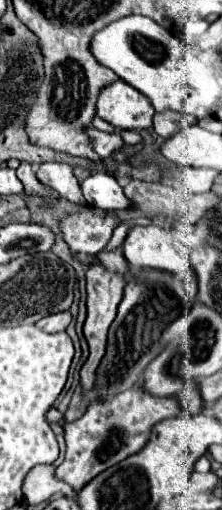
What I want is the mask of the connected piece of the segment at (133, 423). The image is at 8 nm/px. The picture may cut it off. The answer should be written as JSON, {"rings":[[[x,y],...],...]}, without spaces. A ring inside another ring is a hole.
{"rings":[[[141,384],[129,388],[129,392],[121,392],[121,396],[113,396],[113,400],[93,400],[87,412],[75,422],[65,422],[63,414],[53,406],[45,416],[49,424],[59,424],[65,430],[67,440],[67,458],[61,466],[55,468],[55,472],[57,476],[61,476],[61,480],[69,482],[75,490],[79,490],[99,472],[139,452],[147,444],[149,432],[157,422],[181,414],[185,414],[185,410],[177,396],[153,396]]]}

